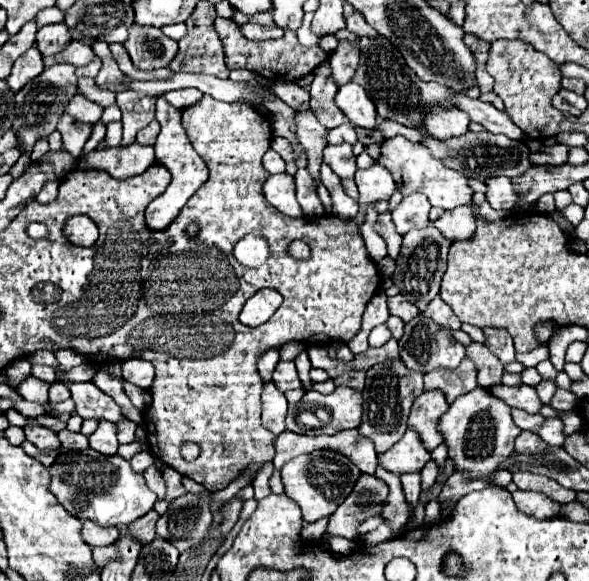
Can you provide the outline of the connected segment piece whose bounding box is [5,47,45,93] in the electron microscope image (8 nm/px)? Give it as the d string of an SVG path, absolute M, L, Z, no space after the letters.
M31 47L25 55L21 55L21 57L15 61L13 71L11 71L11 75L9 75L5 81L7 81L9 89L11 89L13 93L17 93L19 89L23 89L25 83L29 83L31 79L35 79L43 69L45 69L45 65L43 65L41 53L37 51L37 47Z

